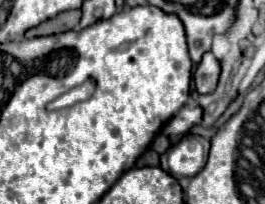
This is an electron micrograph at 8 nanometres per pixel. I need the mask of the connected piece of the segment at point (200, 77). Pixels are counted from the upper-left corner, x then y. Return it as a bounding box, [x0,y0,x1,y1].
[193,51,221,93]

